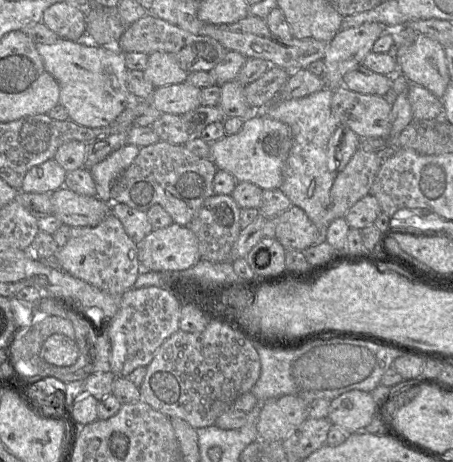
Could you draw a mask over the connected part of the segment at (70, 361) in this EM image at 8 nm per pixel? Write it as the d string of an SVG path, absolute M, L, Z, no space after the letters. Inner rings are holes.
M53 334L43 343L40 357L49 364L69 367L77 362L79 349L75 340L63 334Z

